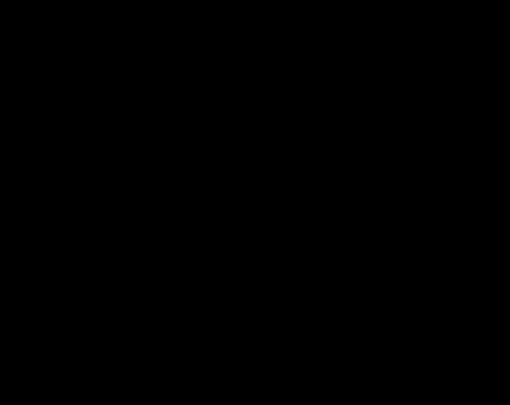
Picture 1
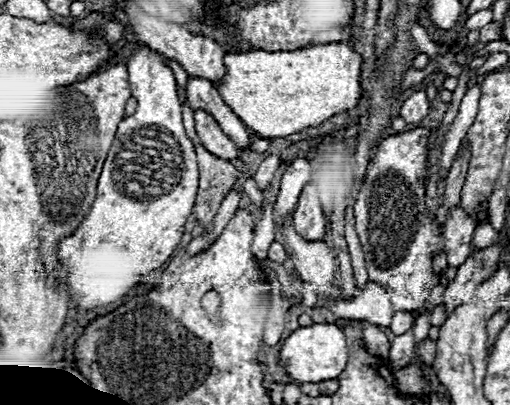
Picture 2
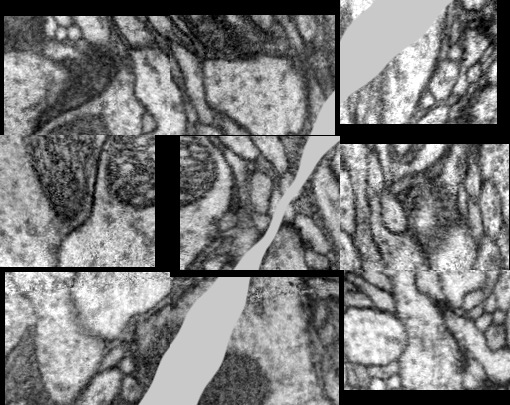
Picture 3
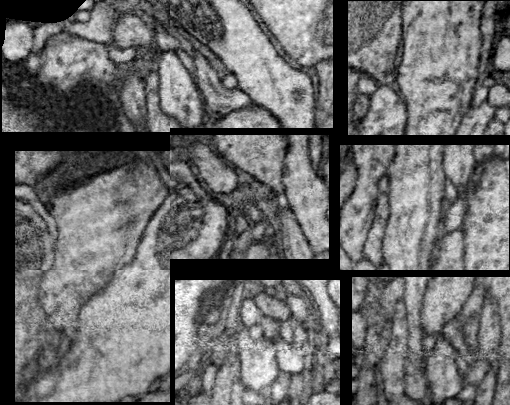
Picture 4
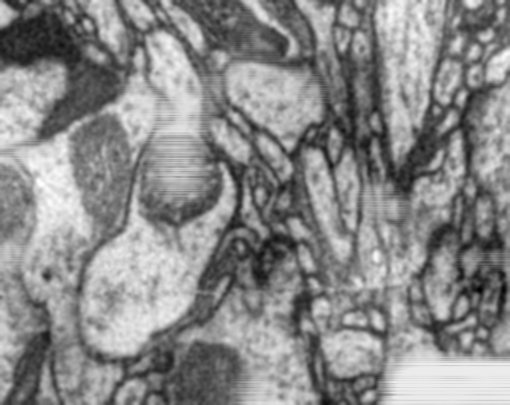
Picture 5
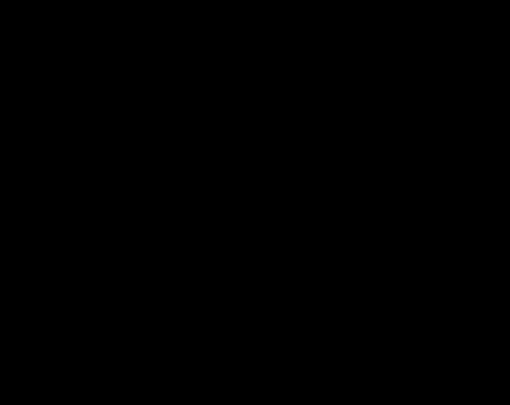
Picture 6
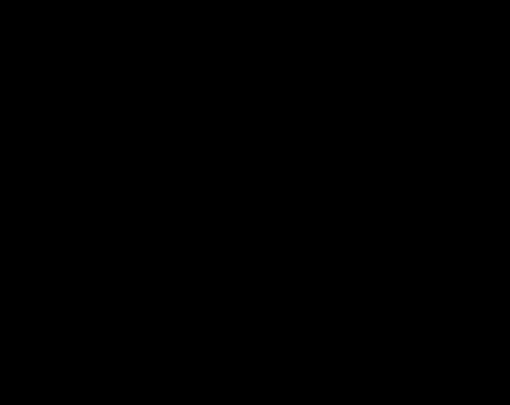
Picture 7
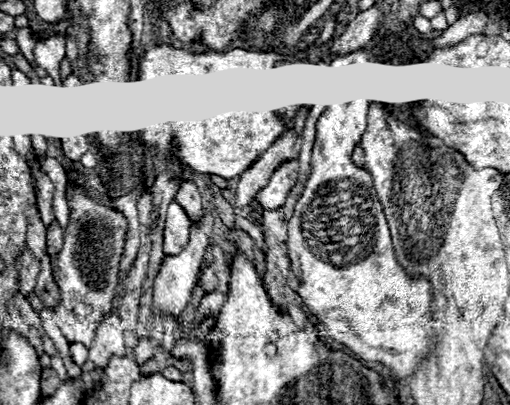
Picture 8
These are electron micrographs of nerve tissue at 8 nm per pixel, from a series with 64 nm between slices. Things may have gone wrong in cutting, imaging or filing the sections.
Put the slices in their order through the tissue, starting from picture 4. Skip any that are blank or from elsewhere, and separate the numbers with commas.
4, 5, 3, 8, 2

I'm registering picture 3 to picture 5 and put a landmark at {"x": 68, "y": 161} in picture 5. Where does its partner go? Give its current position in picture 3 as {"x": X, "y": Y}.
{"x": 28, "y": 143}

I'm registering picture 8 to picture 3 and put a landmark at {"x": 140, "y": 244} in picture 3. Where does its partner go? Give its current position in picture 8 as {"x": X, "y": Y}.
{"x": 348, "y": 304}

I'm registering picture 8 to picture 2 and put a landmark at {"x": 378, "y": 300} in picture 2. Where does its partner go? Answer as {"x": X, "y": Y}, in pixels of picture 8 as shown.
{"x": 101, "y": 332}

